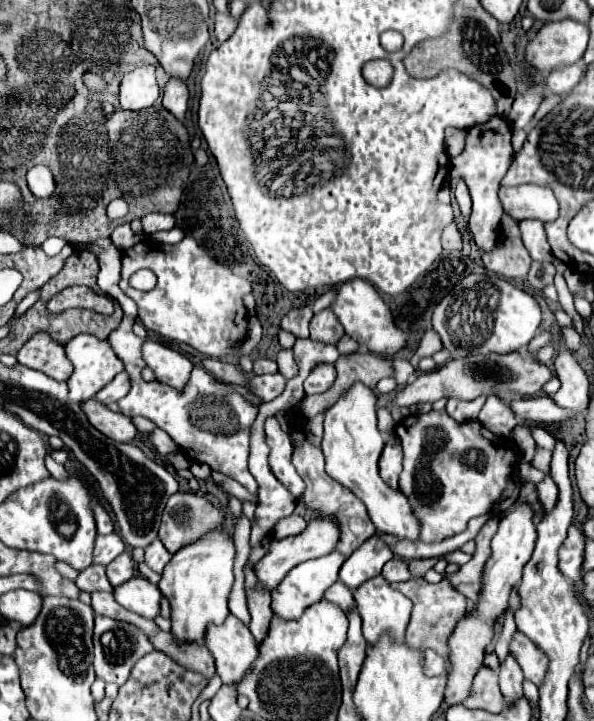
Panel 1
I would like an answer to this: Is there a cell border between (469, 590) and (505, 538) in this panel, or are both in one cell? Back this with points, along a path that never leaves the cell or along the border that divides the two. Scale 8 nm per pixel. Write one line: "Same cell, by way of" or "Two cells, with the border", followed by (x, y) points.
Two cells, with the border (476, 603), (480, 597), (481, 578), (484, 567), (491, 555), (491, 542), (497, 533), (500, 519)

